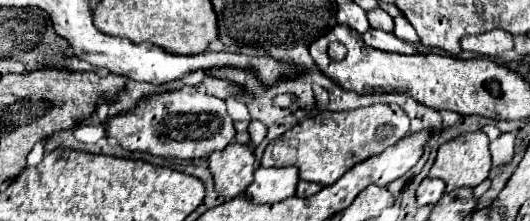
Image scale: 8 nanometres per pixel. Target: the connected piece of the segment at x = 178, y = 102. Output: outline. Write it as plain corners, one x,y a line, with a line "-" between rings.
192,86
152,96
140,102
132,112
120,114
108,122
108,136
122,148
180,160
210,156
210,152
226,148
234,140
234,134
234,120
226,112
226,102

